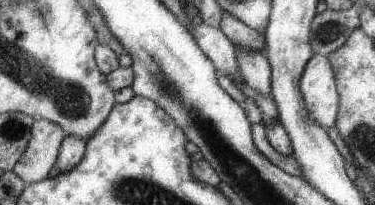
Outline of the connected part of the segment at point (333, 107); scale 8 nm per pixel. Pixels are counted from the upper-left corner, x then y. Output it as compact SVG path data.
M313 54L301 78L301 92L314 120L328 130L337 122L340 110L340 90L329 56Z

